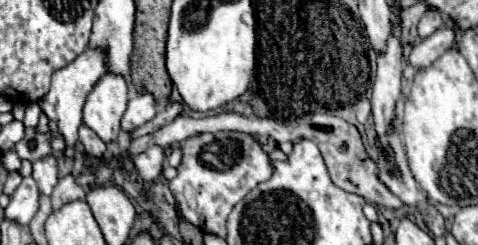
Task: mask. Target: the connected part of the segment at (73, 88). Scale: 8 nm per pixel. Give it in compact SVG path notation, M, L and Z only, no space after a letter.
M84 50L74 62L70 62L68 66L64 66L62 70L58 70L56 74L52 74L52 86L50 92L38 102L42 112L56 122L60 136L66 142L64 148L64 156L66 158L74 158L76 152L76 142L78 142L78 128L82 124L82 110L84 110L84 102L88 98L88 94L92 92L92 88L96 86L96 82L106 74L104 70L104 54L98 50Z

